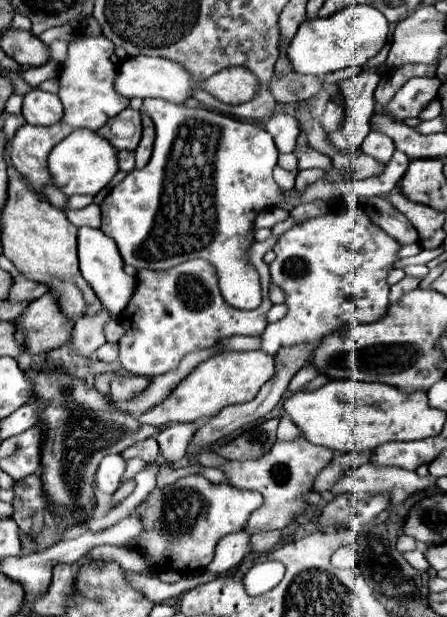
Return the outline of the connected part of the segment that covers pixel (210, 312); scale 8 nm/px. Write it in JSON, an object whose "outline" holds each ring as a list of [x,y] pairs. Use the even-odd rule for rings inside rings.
{"outline":[[[270,239],[264,243],[256,241],[246,251],[248,261],[260,273],[262,283],[262,305],[252,311],[230,307],[224,301],[218,289],[216,269],[206,259],[190,259],[166,271],[138,271],[140,281],[124,312],[128,316],[120,316],[120,323],[124,327],[124,335],[118,341],[120,365],[132,375],[162,375],[174,371],[188,353],[214,347],[216,341],[224,337],[262,333],[268,325],[266,313],[272,307],[268,299],[270,271],[262,257],[266,251],[272,249],[272,245],[274,241]]]}

